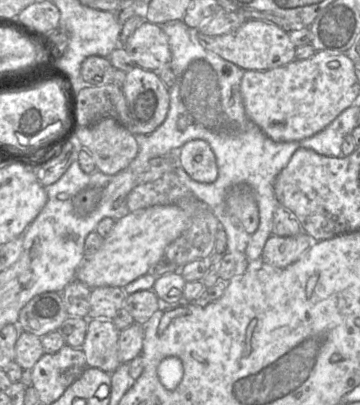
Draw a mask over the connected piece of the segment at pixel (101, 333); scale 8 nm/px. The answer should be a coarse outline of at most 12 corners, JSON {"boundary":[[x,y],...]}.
{"boundary":[[88,319],[81,347],[88,367],[119,366],[112,319]]}

